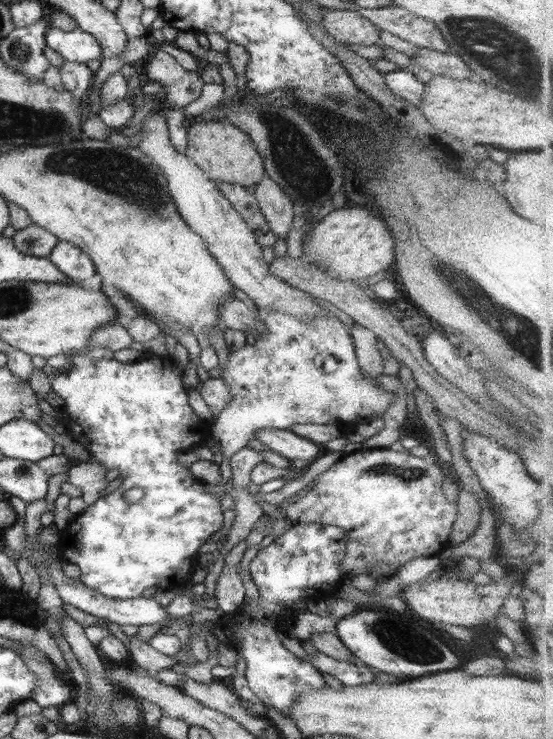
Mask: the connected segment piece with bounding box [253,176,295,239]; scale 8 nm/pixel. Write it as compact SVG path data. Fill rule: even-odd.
M269 176L258 181L253 194L260 205L262 214L277 238L287 238L294 220L295 205L287 194Z

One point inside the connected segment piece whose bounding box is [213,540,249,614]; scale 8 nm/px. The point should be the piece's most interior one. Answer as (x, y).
(229, 592)

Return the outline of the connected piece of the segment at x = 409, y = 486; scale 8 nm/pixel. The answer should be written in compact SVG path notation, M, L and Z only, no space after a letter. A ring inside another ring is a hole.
M366 449L343 455L328 470L318 476L314 487L305 496L286 506L286 523L320 523L343 528L346 533L346 556L340 570L344 578L366 573L377 563L391 564L394 572L416 557L439 555L449 546L448 536L458 512L458 505L451 503L442 493L442 480L448 473L435 456L424 458L409 452L388 449Z

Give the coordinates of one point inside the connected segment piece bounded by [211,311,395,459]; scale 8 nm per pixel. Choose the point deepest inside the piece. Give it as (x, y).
(301, 372)

